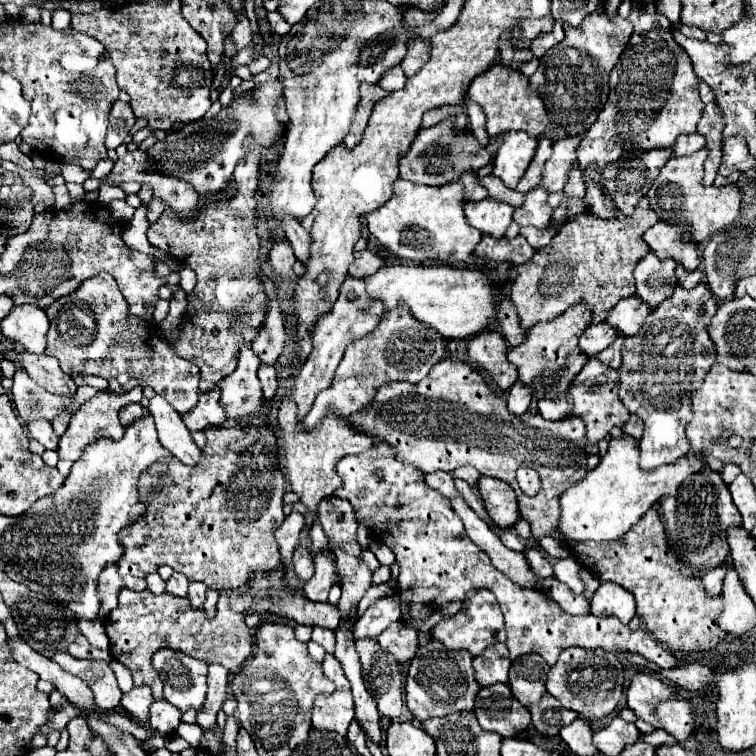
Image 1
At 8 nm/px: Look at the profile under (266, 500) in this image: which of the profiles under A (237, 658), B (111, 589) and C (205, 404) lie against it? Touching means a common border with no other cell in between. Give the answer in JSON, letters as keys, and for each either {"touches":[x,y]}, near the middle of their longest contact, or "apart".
{"A":{"touches":[226,589]},"B":{"touches":[118,571]},"C":{"touches":[224,410]}}

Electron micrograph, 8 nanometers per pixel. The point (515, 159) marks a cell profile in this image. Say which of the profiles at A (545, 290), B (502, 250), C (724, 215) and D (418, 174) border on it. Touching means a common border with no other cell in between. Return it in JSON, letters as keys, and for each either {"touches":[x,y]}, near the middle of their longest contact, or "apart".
{"A":"apart","B":"apart","C":"apart","D":{"touches":[496,149]}}

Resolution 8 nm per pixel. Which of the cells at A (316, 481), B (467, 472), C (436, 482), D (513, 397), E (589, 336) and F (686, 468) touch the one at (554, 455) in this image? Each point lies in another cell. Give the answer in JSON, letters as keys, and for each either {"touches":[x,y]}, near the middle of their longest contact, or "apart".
{"A":{"touches":[357,430]},"B":{"touches":[468,465]},"C":{"touches":[439,470]},"D":{"touches":[511,413]},"E":"apart","F":{"touches":[558,503]}}

